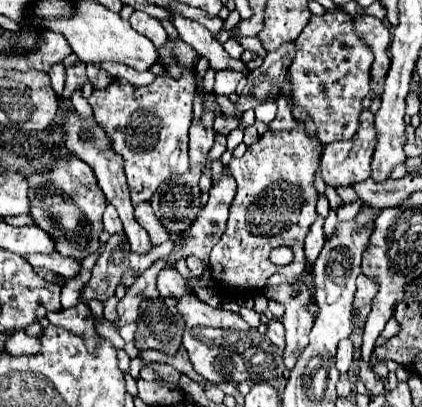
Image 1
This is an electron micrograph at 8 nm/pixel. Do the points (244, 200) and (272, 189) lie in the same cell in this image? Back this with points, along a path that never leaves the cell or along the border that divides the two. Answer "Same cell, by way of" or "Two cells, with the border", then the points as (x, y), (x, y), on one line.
Same cell, by way of (259, 201)

